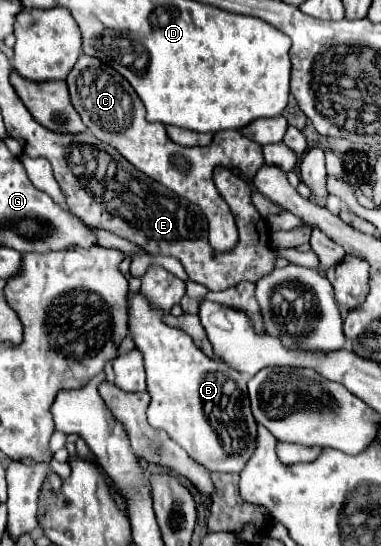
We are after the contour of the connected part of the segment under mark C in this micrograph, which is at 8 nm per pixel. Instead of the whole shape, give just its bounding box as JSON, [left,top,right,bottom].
[67,54,265,254]

